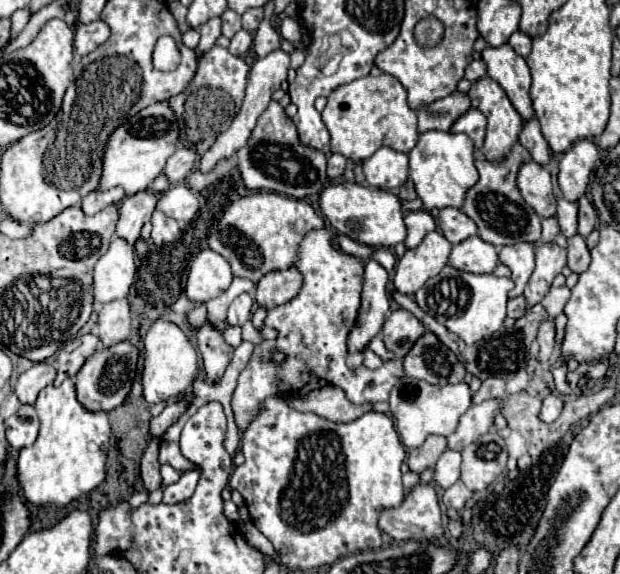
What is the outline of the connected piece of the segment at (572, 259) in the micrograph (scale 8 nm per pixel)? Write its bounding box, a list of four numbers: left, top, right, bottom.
[568,233,590,273]

